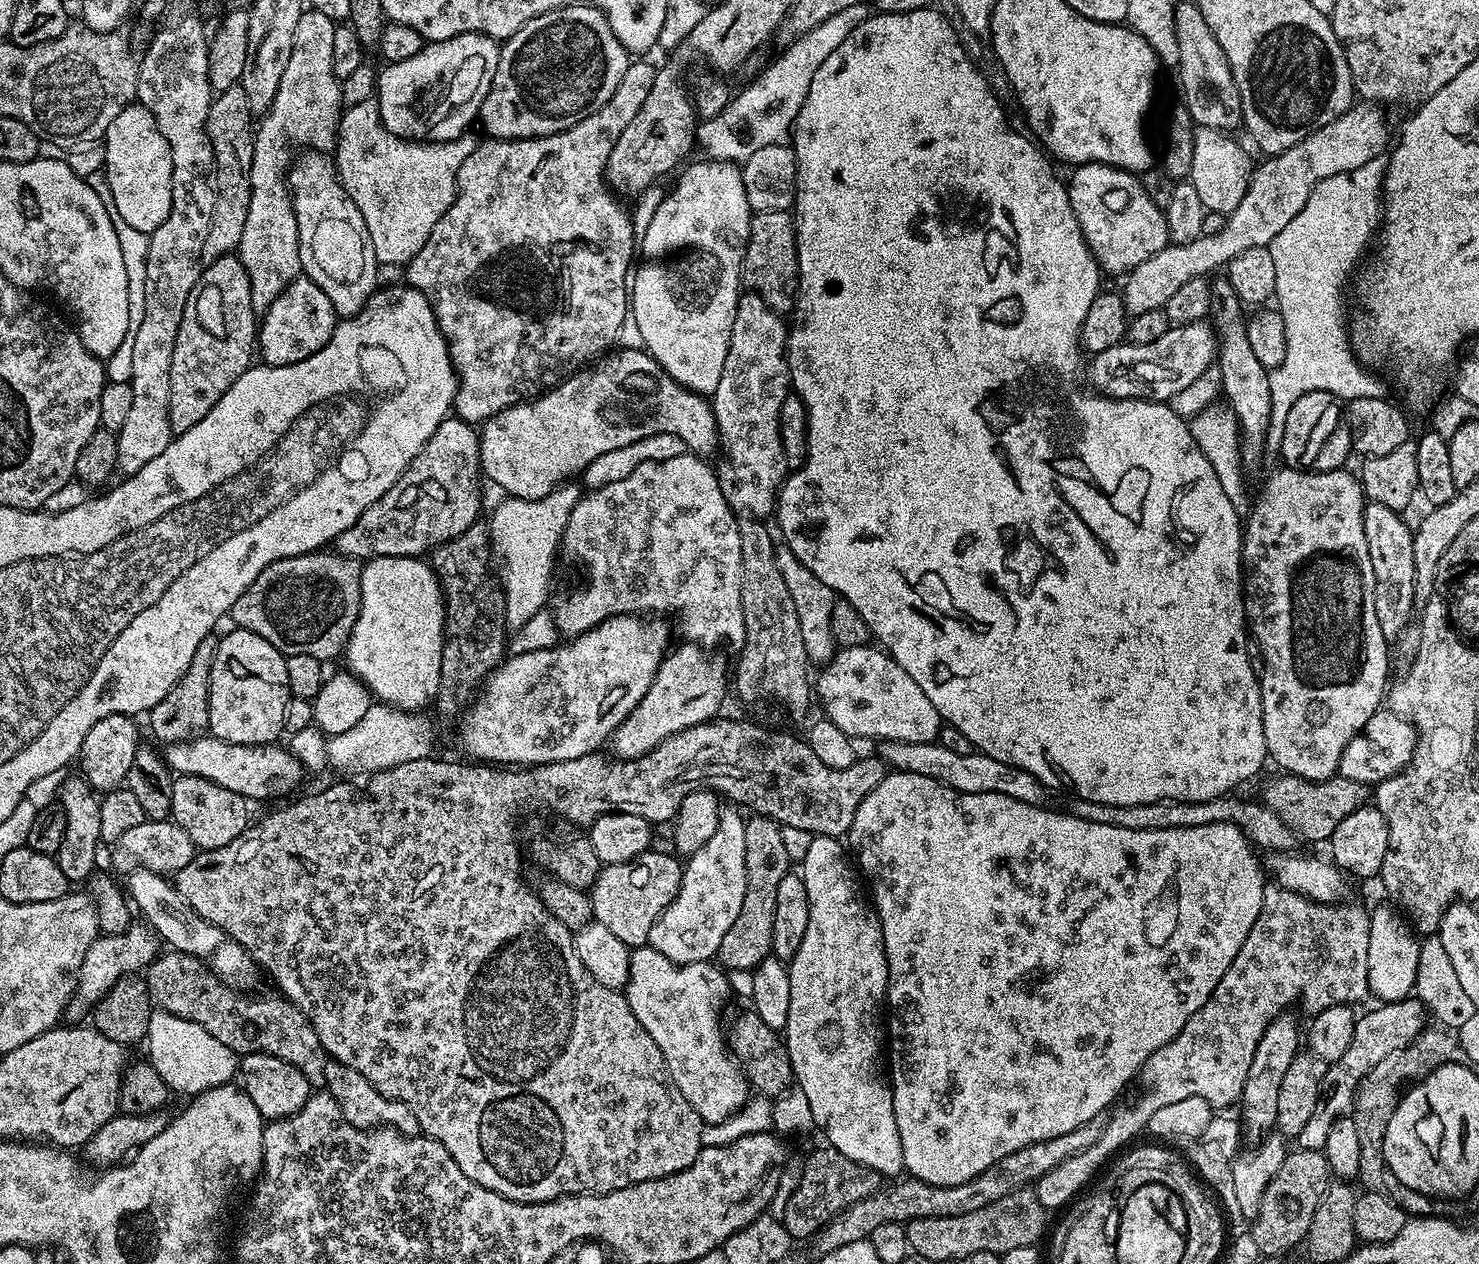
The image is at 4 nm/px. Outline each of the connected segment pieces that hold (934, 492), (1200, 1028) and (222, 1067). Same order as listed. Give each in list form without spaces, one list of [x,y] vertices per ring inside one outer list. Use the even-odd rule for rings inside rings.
[[[929,6],[922,10],[910,10],[910,14],[876,12],[866,17],[850,34],[850,38],[846,38],[846,42],[842,42],[842,46],[838,46],[838,50],[834,50],[834,54],[830,54],[830,58],[826,58],[826,62],[822,62],[821,68],[815,72],[806,102],[802,102],[802,110],[798,110],[798,118],[792,123],[790,146],[796,155],[794,219],[800,287],[796,290],[796,321],[791,321],[788,330],[788,371],[791,391],[800,397],[808,412],[808,453],[804,456],[803,464],[789,471],[784,478],[784,484],[776,496],[775,527],[778,532],[780,527],[784,535],[783,543],[796,555],[798,562],[802,562],[802,566],[806,566],[814,578],[826,582],[826,586],[830,586],[839,599],[850,602],[850,606],[862,614],[869,633],[875,639],[877,636],[892,660],[898,662],[898,666],[902,666],[902,670],[906,670],[914,682],[918,682],[922,694],[934,702],[934,710],[938,710],[941,721],[962,730],[962,734],[970,738],[975,751],[1034,774],[1045,789],[1069,788],[1075,799],[1102,802],[1106,806],[1138,806],[1159,800],[1210,802],[1219,796],[1227,796],[1239,784],[1258,775],[1264,760],[1266,764],[1269,759],[1262,726],[1260,681],[1246,654],[1250,632],[1244,614],[1241,513],[1232,505],[1230,498],[1226,498],[1226,490],[1222,490],[1222,482],[1218,482],[1214,466],[1206,462],[1206,454],[1202,454],[1194,442],[1189,421],[1179,416],[1171,403],[1112,400],[1109,396],[1089,390],[1082,383],[1080,331],[1094,298],[1102,291],[1102,269],[1084,240],[1076,212],[1070,206],[1065,181],[1052,173],[1048,165],[1049,157],[1023,131],[1015,132],[1008,125],[1004,108],[988,86],[987,78],[964,53],[951,22],[942,13],[935,12],[934,8]]]
[[[1275,882],[1269,883],[1264,890],[1262,910],[1250,934],[1246,934],[1246,942],[1242,942],[1238,958],[1230,962],[1230,970],[1222,974],[1222,982],[1214,986],[1214,994],[1210,994],[1206,1006],[1202,1006],[1202,1010],[1198,1010],[1198,1014],[1194,1014],[1194,1018],[1190,1018],[1190,1022],[1186,1022],[1186,1026],[1182,1026],[1182,1030],[1178,1030],[1175,1038],[1166,1042],[1162,1050],[1154,1050],[1154,1054],[1150,1054],[1150,1058],[1146,1058],[1146,1062],[1140,1067],[1138,1080],[1139,1083],[1144,1083],[1144,1097],[1129,1108],[1117,1107],[1108,1116],[1108,1124],[1094,1146],[1066,1158],[1062,1166],[1054,1166],[1050,1174],[1036,1181],[1034,1191],[1040,1205],[1046,1210],[1053,1210],[1052,1208],[1063,1209],[1072,1204],[1085,1191],[1089,1181],[1109,1163],[1108,1155],[1111,1152],[1119,1153],[1123,1144],[1131,1145],[1131,1140],[1140,1131],[1143,1133],[1147,1129],[1158,1106],[1171,1106],[1181,1098],[1206,1098],[1213,1110],[1235,1105],[1243,1094],[1243,1086],[1259,1039],[1268,1024],[1280,1013],[1291,1009],[1295,1000],[1300,1000],[1308,1014],[1315,1014],[1338,1004],[1356,1006],[1363,996],[1367,997],[1370,912],[1360,904],[1348,903],[1319,904],[1316,900],[1299,896],[1294,890],[1281,888]]]
[[[153,1011],[150,1018],[150,1030],[146,1037],[146,1045],[150,1055],[150,1063],[158,1074],[162,1074],[162,1082],[173,1092],[185,1092],[191,1098],[206,1091],[217,1088],[219,1084],[229,1083],[238,1072],[238,1053],[230,1050],[230,1046],[222,1046],[214,1034],[210,1034],[200,1024],[190,1022],[186,1018],[178,1018],[169,1012]]]

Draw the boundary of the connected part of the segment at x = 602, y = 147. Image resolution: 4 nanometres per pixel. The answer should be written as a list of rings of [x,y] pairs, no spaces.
[[[636,58],[629,63],[626,74],[622,74],[622,82],[618,82],[618,90],[610,94],[610,102],[606,102],[606,106],[566,130],[549,136],[532,136],[528,140],[481,139],[474,154],[470,154],[470,158],[466,158],[458,170],[456,201],[448,207],[446,214],[442,214],[442,218],[438,218],[422,250],[418,250],[418,254],[414,254],[412,261],[406,265],[407,283],[421,292],[436,311],[440,333],[444,335],[452,364],[456,367],[458,383],[454,412],[467,424],[483,425],[494,414],[547,392],[573,372],[579,372],[589,362],[607,353],[616,344],[622,318],[630,314],[630,269],[633,267],[632,252],[634,256],[638,248],[638,237],[632,230],[631,215],[626,208],[624,212],[623,206],[619,204],[621,201],[606,183],[604,167],[610,158],[612,143],[616,141],[618,134],[622,134],[622,130],[626,130],[627,124],[634,119],[634,114],[642,110],[642,102],[646,99],[646,94],[650,94],[650,86],[654,86],[657,65],[647,64],[644,60],[647,59]]]

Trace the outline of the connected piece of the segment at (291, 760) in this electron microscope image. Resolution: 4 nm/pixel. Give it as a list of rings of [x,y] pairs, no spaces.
[[[205,734],[188,742],[165,744],[162,755],[173,773],[218,782],[218,786],[226,786],[226,790],[234,790],[234,794],[255,802],[255,800],[268,800],[271,796],[280,796],[300,784],[300,774],[302,775],[300,761],[287,747],[280,747],[279,743],[235,744]]]

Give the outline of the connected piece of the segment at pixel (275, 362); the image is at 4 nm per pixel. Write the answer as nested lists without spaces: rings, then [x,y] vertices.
[[[301,274],[295,280],[289,282],[274,298],[270,307],[263,309],[262,319],[258,324],[258,356],[260,356],[265,365],[268,366],[286,366],[294,362],[302,362],[310,358],[326,342],[330,342],[330,334],[334,334],[338,317],[336,307],[322,294],[322,290]]]

